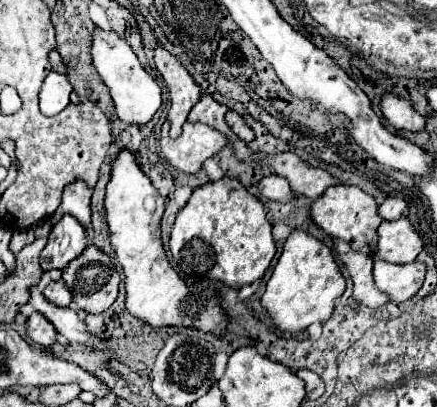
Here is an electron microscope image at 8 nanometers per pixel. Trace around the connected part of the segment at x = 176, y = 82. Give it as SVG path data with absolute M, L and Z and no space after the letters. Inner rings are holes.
M162 45L154 49L154 63L158 73L162 75L164 83L170 91L170 111L168 121L172 123L170 137L178 137L182 133L182 125L188 119L190 109L200 101L200 85L192 79L192 75L186 71L186 67Z

